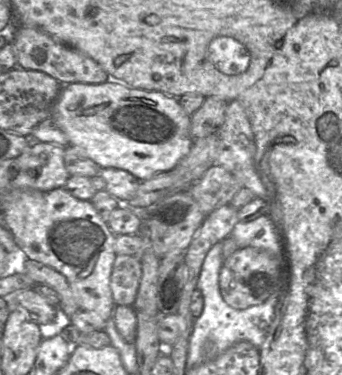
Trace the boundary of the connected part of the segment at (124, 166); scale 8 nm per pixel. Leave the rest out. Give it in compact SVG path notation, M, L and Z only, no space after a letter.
M112 79L101 84L63 85L50 116L68 138L69 145L79 148L100 168L125 170L139 181L171 171L189 153L194 143L190 117L173 96L160 91L130 88Z

